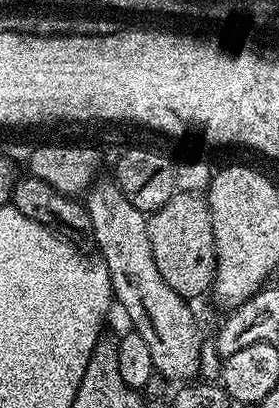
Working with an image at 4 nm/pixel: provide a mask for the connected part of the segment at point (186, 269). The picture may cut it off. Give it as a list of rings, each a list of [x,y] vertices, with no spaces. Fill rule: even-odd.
[[[176,191],[162,208],[148,217],[148,234],[150,251],[154,251],[158,275],[162,275],[162,279],[178,296],[193,299],[192,297],[200,297],[204,292],[207,294],[211,290],[212,281],[216,278],[216,244],[208,203],[203,196]]]

